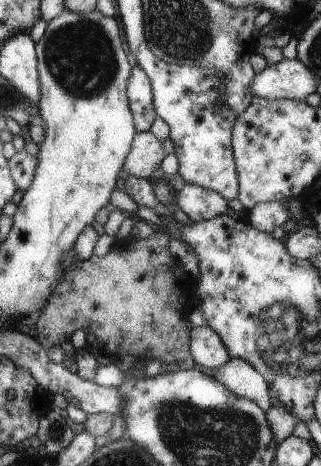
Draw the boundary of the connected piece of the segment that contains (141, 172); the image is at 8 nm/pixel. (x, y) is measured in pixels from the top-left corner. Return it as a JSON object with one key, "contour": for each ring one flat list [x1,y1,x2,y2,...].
{"contour":[[151,131,136,133,132,146,123,164,123,170,139,179,149,179,160,170,164,160,164,147]]}

